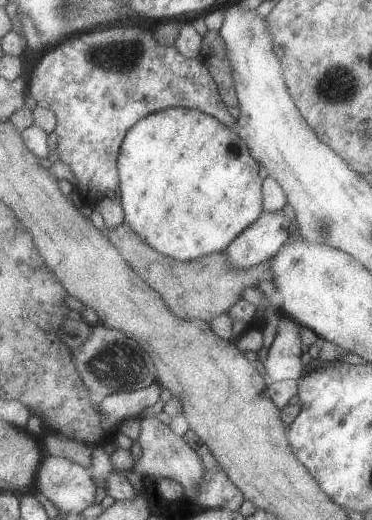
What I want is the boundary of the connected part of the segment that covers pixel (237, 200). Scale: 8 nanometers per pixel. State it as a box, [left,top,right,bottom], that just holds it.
[118,107,264,261]

